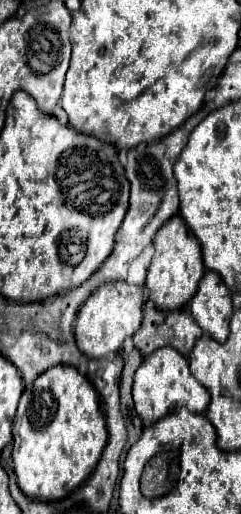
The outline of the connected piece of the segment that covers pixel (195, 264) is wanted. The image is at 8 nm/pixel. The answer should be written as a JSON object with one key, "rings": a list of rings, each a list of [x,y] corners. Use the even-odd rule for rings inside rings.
{"rings":[[[174,214],[170,222],[166,222],[156,232],[154,238],[154,256],[148,266],[148,278],[146,278],[148,298],[156,304],[158,310],[180,310],[196,294],[198,282],[204,272],[206,268],[202,262],[202,248],[198,246],[198,238],[194,238],[186,222],[182,222],[182,218]]]}

